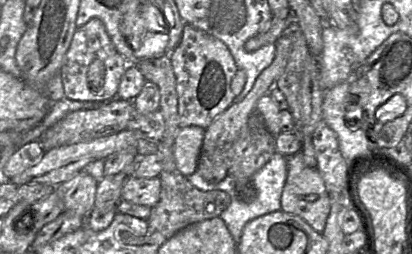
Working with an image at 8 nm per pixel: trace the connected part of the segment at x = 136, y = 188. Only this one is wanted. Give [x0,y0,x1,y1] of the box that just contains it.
[121,175,160,208]

